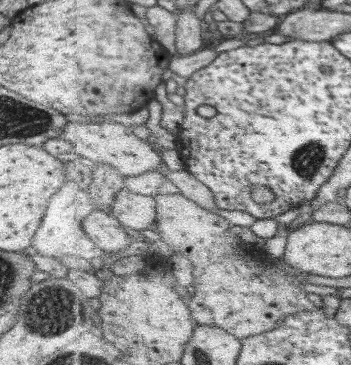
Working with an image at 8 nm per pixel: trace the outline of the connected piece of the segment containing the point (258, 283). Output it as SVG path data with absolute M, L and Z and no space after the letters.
M160 194L154 196L157 200L158 216L156 224L158 227L161 240L170 247L174 253L181 252L193 266L193 283L195 289L191 308L194 312L194 318L199 324L207 323L208 325L224 328L234 334L241 341L244 338L251 337L254 334L264 334L280 326L280 322L290 316L314 310L314 302L308 298L306 290L302 288L306 273L295 269L292 265L286 266L286 269L273 268L274 263L270 262L271 257L264 256L264 260L244 260L240 255L249 254L250 245L244 244L238 235L232 234L230 228L233 227L226 218L213 214L210 210L200 207L191 200L188 200L178 194Z

